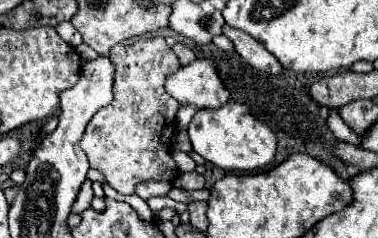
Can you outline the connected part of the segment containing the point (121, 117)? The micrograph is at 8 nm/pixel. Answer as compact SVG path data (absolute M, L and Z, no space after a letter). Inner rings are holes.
M161 36L117 44L109 58L115 64L115 100L91 118L81 138L81 148L91 168L99 170L111 188L121 194L133 194L135 186L143 180L173 180L179 174L169 152L179 102L165 92L163 84L181 64Z

